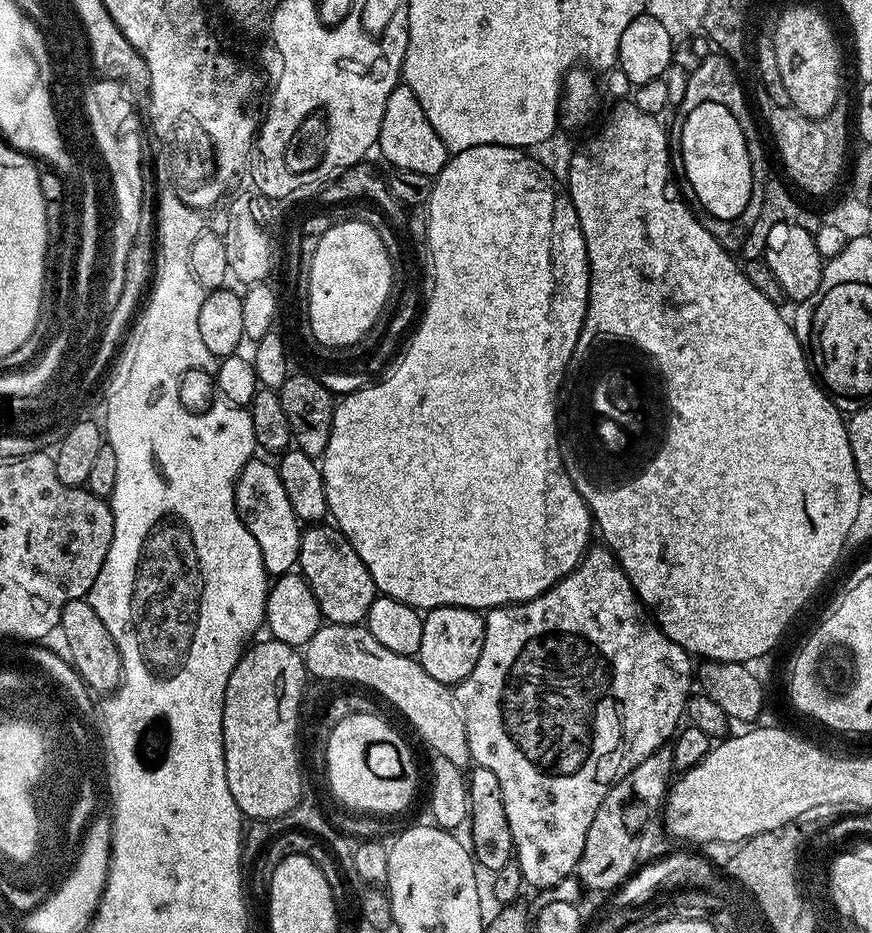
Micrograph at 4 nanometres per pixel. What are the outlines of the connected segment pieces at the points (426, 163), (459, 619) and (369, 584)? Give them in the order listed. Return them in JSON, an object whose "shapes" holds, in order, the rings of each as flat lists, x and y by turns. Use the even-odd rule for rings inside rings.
{"shapes":[[[403,82,397,84,390,98,386,98,386,114,382,114,378,152,392,163,393,169,417,171,418,174,433,178,448,165,450,149,442,142,442,138,438,138,434,126,430,126,430,118,426,118,426,110,422,110,414,90,410,90]],[[458,606,434,608,424,616,418,659,430,678,455,686,470,674,470,670,474,670,474,662,478,662,478,654,482,654,483,641,484,616,477,609]],[[317,522,300,533,299,575,310,586,320,607,321,617,330,624,360,624,367,621,368,611,377,598,376,583,358,558,354,546,328,522]]]}

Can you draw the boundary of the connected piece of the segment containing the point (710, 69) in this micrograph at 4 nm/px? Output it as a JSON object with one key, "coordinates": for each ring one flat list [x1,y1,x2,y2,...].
{"coordinates":[[713,52,714,54,708,55,702,59,700,64,691,72,685,86,682,98,680,100,681,113,673,116,671,122,667,123,666,131,668,134,668,151,669,159,673,165,681,165,683,160,681,158,681,138,682,138,682,126,684,125,684,114,690,113,698,105,702,105,707,101,718,102,719,105,726,107,726,110,730,110,730,114,733,114,734,118,738,121,738,126,741,127,743,137,746,138,747,154,750,155,751,162,751,198,747,203,746,208,742,214,736,219,720,219,714,218,708,211,702,209,700,212,694,212,695,217,699,220,699,225,704,230,709,230,710,234,714,235,714,238,718,243,733,254,739,253,741,248,751,231,752,226,756,224,756,220,760,215,762,209,763,194,765,192,765,186,770,179,770,164,768,162,768,156,766,154,766,148,764,146,763,133,759,132,758,126,752,116,752,112,748,106,748,100,744,92,744,88,740,82,740,78,735,70,737,68,735,63,728,59,723,53]]}

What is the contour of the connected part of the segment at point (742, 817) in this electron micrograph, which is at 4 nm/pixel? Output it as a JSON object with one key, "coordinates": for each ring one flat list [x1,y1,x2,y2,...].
{"coordinates":[[760,726,749,727,752,729,750,729,749,732,742,733,741,736,729,735,727,738,721,739,719,743,709,750,706,754,706,758,702,758,702,762,698,762,692,768,683,769,683,771,673,779,668,789,668,795,662,805,662,823,669,837,677,836,680,840,693,840,694,843,702,844,702,846,713,841,740,844,745,840,749,840,751,836,757,836,763,832,775,832,778,828,784,828,790,823,799,821,801,819,799,816,804,816,807,812,824,810,825,749,821,747,821,745,811,744,810,741,803,740,800,736,795,736,792,732,787,732,784,728,756,727]]}

